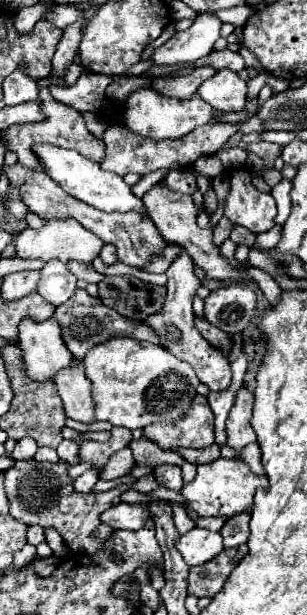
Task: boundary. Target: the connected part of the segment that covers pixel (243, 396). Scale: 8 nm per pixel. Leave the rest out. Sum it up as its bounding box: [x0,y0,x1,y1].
[227,386,255,458]

